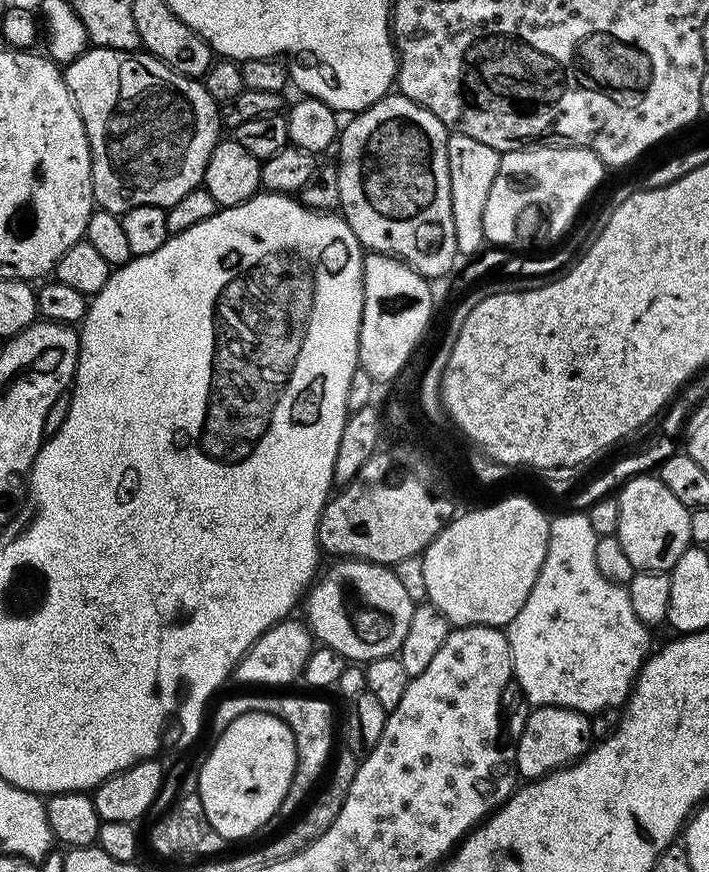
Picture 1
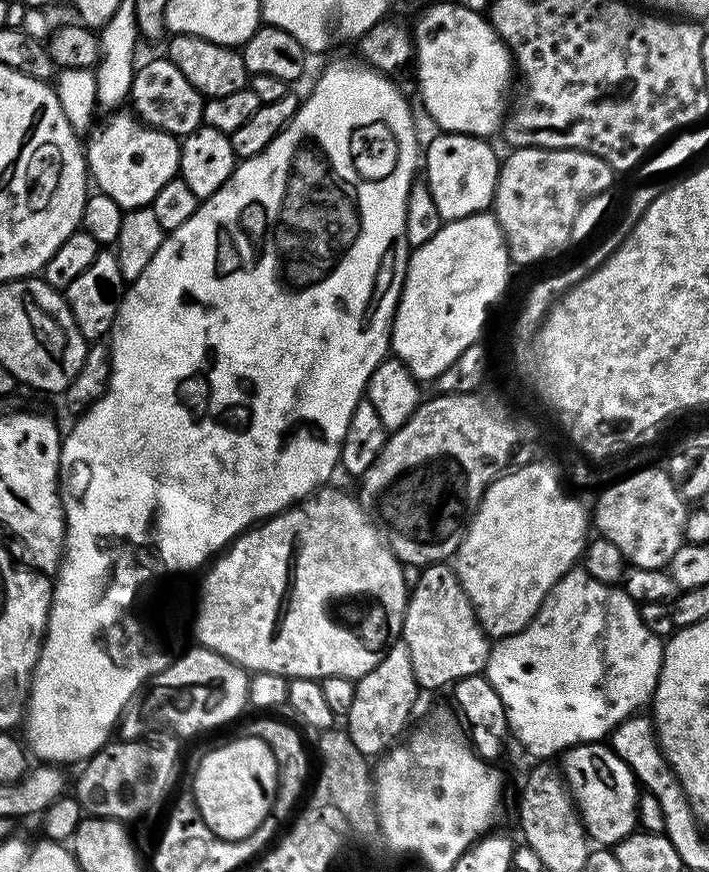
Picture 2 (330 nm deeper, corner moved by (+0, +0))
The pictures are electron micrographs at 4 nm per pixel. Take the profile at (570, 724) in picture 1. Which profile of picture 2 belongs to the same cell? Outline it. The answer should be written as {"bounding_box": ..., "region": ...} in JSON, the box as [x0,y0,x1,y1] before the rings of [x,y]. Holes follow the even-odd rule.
{"bounding_box":[558,743,638,846],"region":[[[607,743],[576,744],[565,748],[559,757],[558,767],[589,841],[596,843],[597,840],[600,846],[614,846],[631,832],[637,831],[638,781],[628,763],[618,758]]]}

